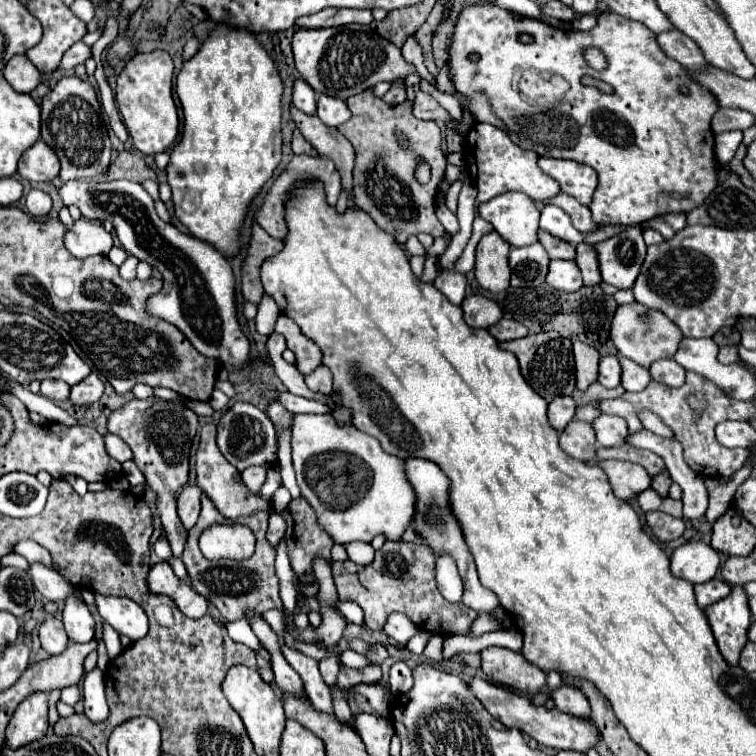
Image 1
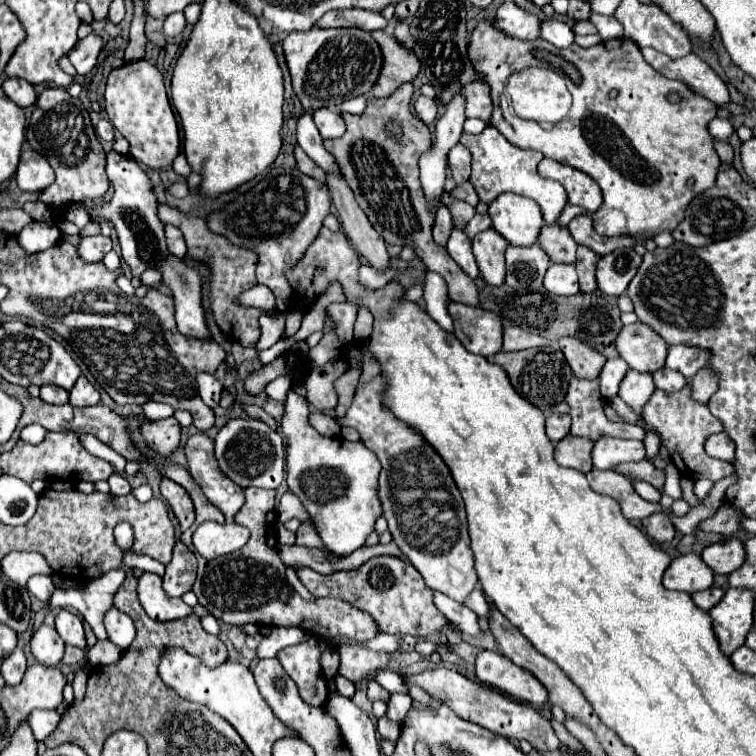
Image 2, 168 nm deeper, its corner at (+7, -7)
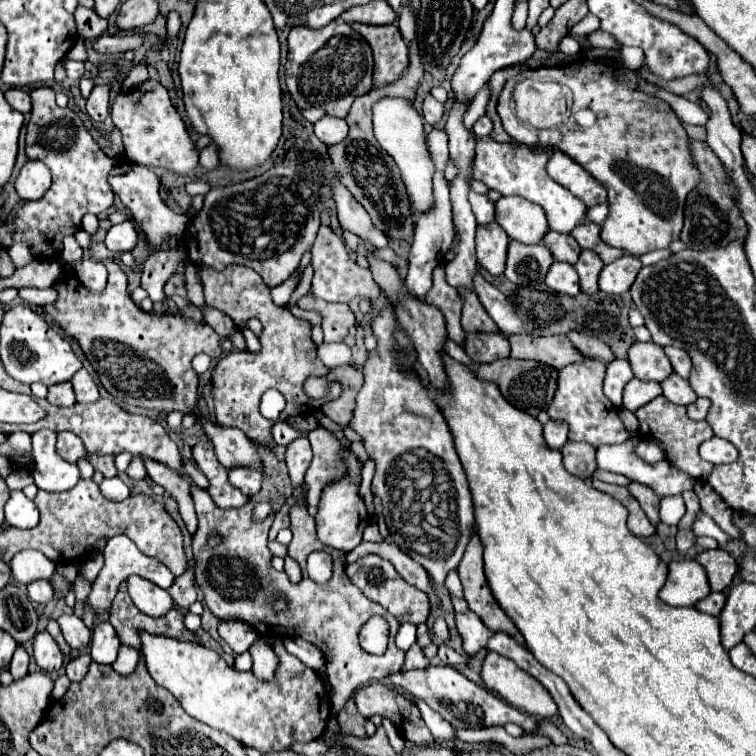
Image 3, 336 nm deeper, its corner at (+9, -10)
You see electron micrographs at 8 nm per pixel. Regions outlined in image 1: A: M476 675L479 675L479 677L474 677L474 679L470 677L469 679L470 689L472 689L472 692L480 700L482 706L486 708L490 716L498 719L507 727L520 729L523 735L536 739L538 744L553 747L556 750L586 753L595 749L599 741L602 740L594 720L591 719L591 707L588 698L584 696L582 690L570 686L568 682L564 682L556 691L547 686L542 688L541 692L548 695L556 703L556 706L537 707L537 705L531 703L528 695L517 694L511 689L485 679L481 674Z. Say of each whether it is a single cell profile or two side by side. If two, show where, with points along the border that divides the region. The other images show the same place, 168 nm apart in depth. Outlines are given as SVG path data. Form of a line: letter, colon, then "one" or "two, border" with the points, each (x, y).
A: two, border (555, 707), (575, 716), (590, 718)

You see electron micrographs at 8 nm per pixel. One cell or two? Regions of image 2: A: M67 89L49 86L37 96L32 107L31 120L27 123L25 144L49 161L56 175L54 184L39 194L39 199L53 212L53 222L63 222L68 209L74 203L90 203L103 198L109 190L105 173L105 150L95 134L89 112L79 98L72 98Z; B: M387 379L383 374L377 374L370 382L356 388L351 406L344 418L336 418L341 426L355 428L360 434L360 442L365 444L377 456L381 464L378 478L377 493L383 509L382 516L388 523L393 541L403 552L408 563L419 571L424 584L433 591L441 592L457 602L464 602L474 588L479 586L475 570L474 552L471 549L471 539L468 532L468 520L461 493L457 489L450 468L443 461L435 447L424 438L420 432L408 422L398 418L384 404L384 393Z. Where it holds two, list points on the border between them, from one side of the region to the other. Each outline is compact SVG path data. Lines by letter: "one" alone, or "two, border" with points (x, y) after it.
A: one
B: one

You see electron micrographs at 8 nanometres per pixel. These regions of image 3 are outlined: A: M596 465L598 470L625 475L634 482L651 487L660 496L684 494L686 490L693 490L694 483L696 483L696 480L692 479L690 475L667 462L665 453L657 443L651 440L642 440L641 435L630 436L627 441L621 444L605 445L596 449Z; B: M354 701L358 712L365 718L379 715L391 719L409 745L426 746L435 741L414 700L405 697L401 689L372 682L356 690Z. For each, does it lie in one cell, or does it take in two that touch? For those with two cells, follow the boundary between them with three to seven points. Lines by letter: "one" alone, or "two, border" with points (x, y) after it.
A: two, border (640, 438), (634, 445), (633, 451), (642, 460), (652, 463), (665, 460)
B: one

